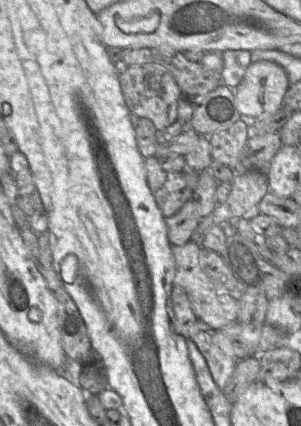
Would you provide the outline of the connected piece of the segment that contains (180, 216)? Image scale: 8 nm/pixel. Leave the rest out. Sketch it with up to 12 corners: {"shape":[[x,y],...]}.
{"shape":[[190,199],[165,218],[171,246],[190,241],[200,222]]}

